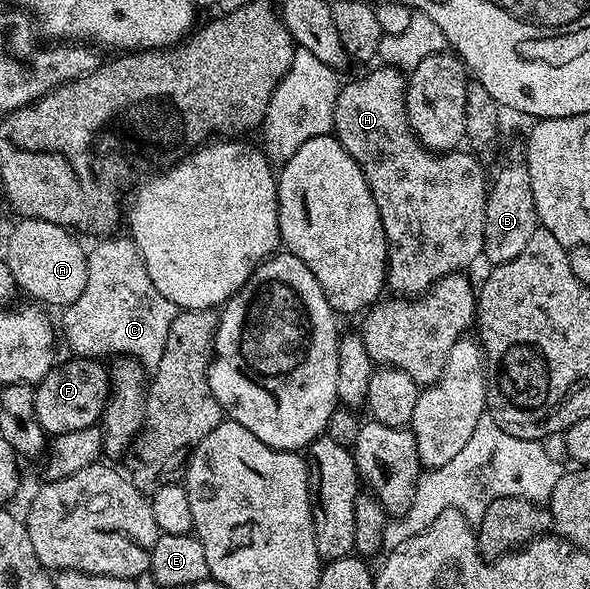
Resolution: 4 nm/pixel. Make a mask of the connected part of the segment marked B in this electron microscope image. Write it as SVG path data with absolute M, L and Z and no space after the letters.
M522 162L511 163L496 173L490 180L485 205L485 229L483 230L482 258L494 265L513 261L521 249L533 237L536 227L540 226L537 205L533 201L533 185L529 185L529 173Z

